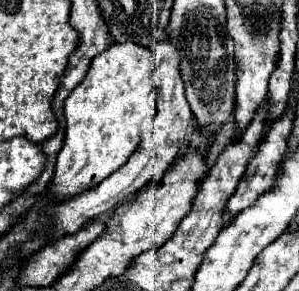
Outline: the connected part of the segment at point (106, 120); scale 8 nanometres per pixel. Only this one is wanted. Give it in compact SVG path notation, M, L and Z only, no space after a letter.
M133 42L111 44L93 58L85 80L65 100L67 130L49 184L59 202L97 186L131 158L141 142L141 124L155 116L153 70L152 51Z

